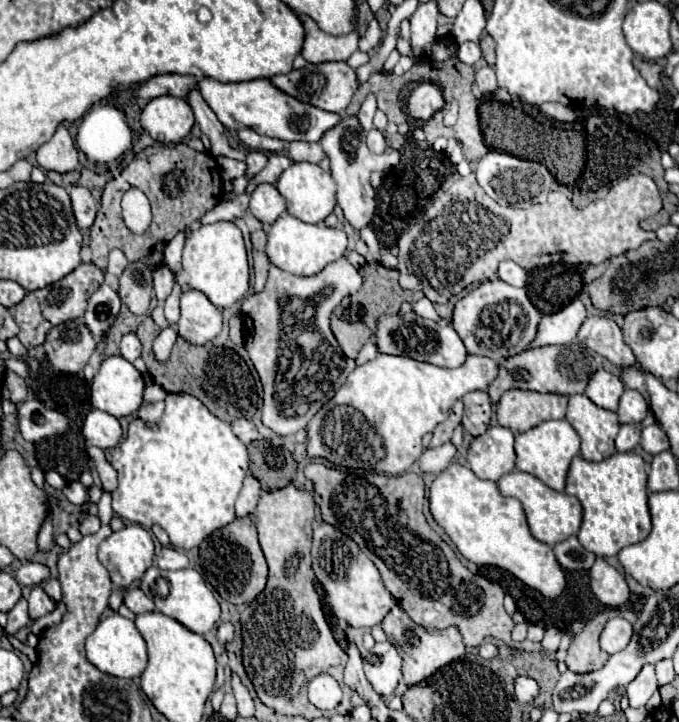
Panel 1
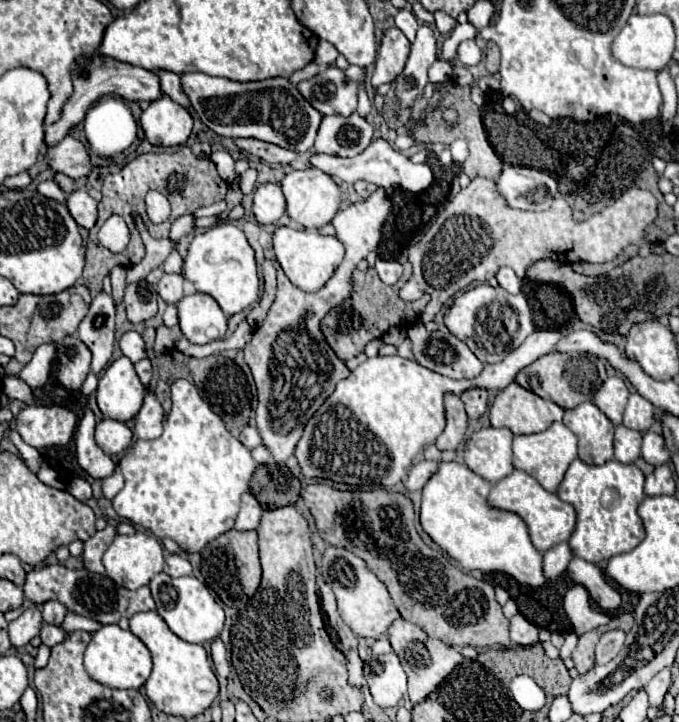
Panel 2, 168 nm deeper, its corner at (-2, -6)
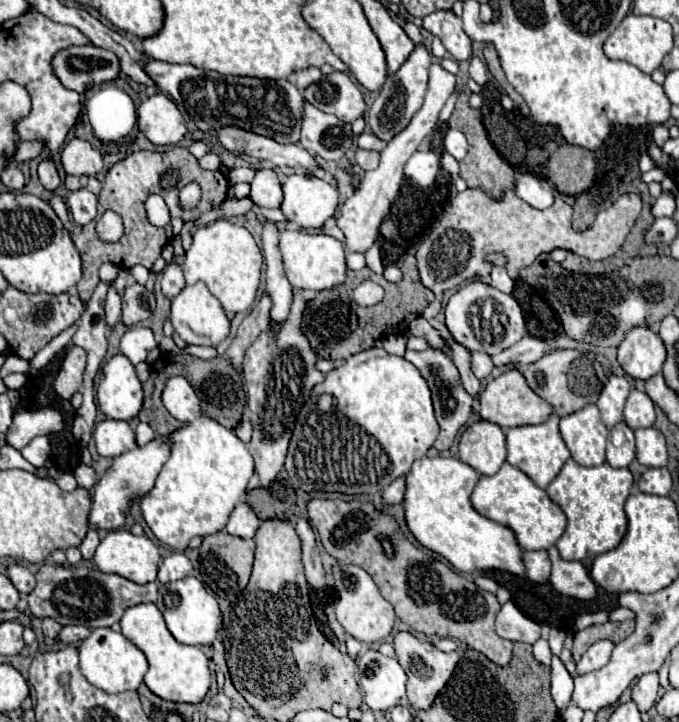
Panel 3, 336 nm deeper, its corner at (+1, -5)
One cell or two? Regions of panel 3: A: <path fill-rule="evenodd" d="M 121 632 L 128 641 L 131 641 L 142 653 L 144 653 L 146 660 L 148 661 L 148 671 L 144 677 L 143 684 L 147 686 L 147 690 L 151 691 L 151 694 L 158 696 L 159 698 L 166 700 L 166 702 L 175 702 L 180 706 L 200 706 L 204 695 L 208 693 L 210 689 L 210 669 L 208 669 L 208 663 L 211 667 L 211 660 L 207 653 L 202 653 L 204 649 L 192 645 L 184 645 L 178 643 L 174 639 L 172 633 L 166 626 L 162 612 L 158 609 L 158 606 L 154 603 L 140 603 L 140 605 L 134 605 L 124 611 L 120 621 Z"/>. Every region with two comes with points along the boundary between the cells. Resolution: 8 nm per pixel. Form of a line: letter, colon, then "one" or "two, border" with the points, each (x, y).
A: one

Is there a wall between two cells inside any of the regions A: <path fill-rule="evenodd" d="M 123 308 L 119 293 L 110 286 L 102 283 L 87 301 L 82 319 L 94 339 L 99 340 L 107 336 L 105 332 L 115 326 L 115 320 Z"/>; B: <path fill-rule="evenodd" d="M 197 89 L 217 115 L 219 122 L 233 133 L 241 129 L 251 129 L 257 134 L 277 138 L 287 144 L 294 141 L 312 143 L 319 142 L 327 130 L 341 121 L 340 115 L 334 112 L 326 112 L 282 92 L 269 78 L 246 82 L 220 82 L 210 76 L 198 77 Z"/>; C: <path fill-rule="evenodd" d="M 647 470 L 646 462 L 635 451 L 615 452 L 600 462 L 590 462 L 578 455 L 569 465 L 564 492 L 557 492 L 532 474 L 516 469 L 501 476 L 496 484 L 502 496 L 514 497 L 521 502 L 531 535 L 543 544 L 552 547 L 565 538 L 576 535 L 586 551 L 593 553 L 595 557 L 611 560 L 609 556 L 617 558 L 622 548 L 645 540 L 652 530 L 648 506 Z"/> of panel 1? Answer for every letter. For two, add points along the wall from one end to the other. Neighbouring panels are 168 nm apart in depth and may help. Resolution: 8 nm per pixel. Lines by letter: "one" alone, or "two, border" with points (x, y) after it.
A: one
B: one
C: two, border (563, 492), (572, 495), (582, 507), (582, 517), (577, 534)

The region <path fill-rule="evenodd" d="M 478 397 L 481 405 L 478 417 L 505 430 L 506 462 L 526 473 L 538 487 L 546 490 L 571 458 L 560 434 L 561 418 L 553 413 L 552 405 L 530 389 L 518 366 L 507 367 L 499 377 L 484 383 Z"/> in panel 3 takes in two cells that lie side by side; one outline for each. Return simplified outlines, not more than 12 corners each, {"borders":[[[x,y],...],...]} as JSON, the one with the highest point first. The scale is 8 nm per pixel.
{"borders":[[[518,366],[484,383],[478,417],[503,430],[539,425],[552,405]],[[552,412],[505,430],[506,462],[544,490],[571,453]]]}

